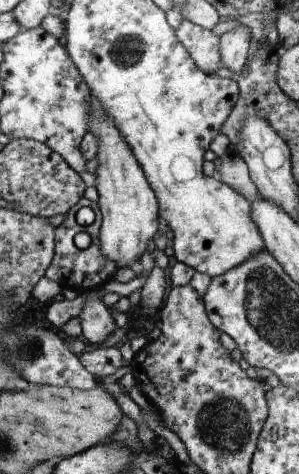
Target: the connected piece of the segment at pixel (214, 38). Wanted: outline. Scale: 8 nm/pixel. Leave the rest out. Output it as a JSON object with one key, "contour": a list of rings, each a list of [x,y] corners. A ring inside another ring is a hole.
{"contour":[[[183,18],[176,35],[200,70],[214,75],[223,68],[221,36],[192,24],[186,18]]]}

